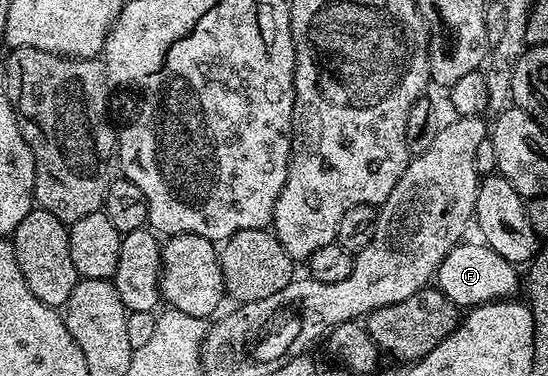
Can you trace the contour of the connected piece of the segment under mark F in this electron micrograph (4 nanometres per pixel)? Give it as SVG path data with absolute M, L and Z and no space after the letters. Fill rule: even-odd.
M461 243L442 259L442 263L436 268L434 278L435 288L439 289L446 299L450 299L457 307L475 307L485 305L487 301L502 301L513 296L516 288L521 288L522 277L518 274L517 266L510 264L498 251L494 251L488 245L475 243L467 245Z

